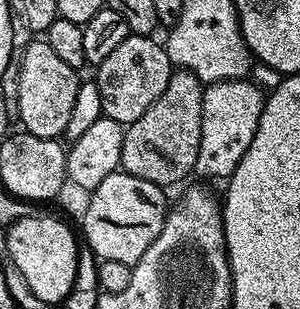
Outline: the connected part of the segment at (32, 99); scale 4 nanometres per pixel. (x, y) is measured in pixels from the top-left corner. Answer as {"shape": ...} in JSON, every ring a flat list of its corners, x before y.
{"shape":[[33,40,26,47,22,56,22,62,17,72,17,80,19,86,18,119,20,124,25,125,22,127,28,133,40,138,60,139,67,128,67,120,71,120,71,108,75,108,75,96,79,85,78,71,71,69,63,60,59,60,59,55,44,40]]}

